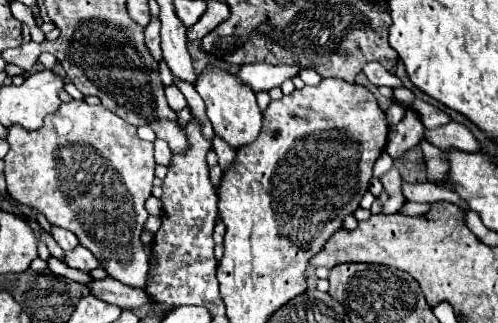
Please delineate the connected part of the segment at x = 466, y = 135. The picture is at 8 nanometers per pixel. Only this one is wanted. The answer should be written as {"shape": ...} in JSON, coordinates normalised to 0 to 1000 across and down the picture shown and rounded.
{"shape":[[[896,381],[876,399],[855,399],[851,430],[888,467],[904,467],[904,461],[920,461],[932,474],[964,467],[964,449],[952,430],[952,418],[944,412],[944,399],[936,399],[924,381]]]}

